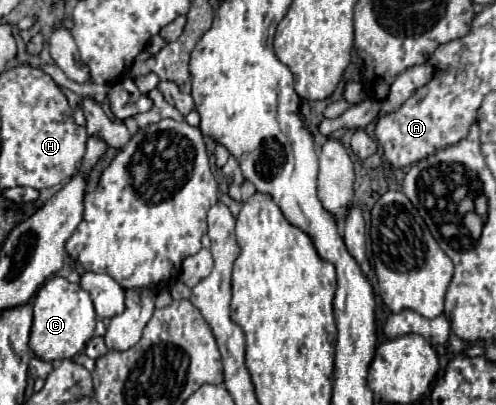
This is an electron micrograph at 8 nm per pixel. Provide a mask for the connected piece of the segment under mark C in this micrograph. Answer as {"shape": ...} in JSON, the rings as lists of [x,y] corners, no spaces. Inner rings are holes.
{"shape":[[[56,275],[48,279],[32,299],[32,307],[34,307],[34,325],[30,331],[28,347],[36,353],[36,357],[44,361],[72,359],[74,355],[82,353],[86,343],[94,337],[96,315],[92,299],[80,285],[70,283],[64,277]]]}

